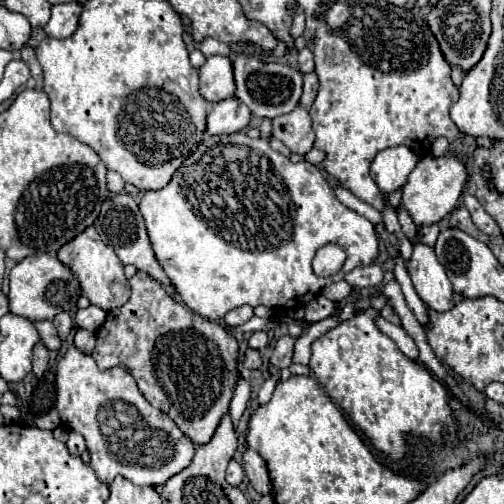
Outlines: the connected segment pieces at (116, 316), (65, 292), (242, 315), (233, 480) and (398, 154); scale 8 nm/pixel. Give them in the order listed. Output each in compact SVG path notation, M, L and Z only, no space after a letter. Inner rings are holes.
M138 270L130 278L130 286L130 300L122 308L108 312L106 322L96 332L96 348L92 352L92 358L96 360L100 370L126 366L136 378L144 398L152 406L168 414L196 446L202 446L214 436L222 416L228 412L228 404L232 400L238 376L238 342L222 324L206 320L190 312L188 306L178 304L162 288L162 284L158 280L152 280L146 272Z
M34 254L18 262L10 272L10 312L24 316L28 320L52 320L60 310L70 312L76 308L78 298L82 296L82 288L74 272L64 266L56 256L50 254Z
M240 306L240 308L230 310L230 312L224 316L224 322L226 322L226 326L236 328L236 326L242 326L244 322L248 322L252 316L254 316L254 308L252 308L252 306Z
M232 460L232 462L228 464L228 470L226 470L226 480L228 480L228 484L238 486L238 484L242 482L242 478L244 478L242 466L240 466L236 460Z
M394 146L382 150L372 166L370 166L370 176L382 190L382 194L392 194L400 190L412 172L416 168L418 156L408 148L408 146Z

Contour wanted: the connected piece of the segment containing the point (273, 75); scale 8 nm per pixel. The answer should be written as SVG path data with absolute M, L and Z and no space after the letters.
M242 54L232 56L232 70L236 80L234 98L244 102L254 116L262 118L276 118L282 114L292 112L302 96L302 74L290 66L276 64L276 62L260 62L256 58L246 58Z

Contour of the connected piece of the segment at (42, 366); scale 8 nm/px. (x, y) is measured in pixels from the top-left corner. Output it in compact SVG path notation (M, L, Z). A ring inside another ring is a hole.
M40 342L40 344L34 348L34 368L32 368L32 372L34 372L36 378L40 378L40 376L46 372L46 368L48 368L48 350L46 350L46 346Z

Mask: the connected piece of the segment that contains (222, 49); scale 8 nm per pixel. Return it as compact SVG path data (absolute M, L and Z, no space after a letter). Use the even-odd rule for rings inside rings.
M212 38L200 42L200 44L198 44L198 50L200 50L206 58L210 58L210 56L230 56L228 44L218 42L218 40L212 40Z

